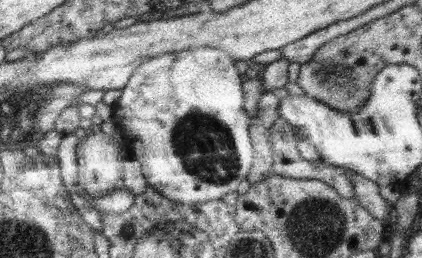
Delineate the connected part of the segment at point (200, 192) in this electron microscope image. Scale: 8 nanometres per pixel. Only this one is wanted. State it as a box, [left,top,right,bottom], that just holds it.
[112,46,254,205]

